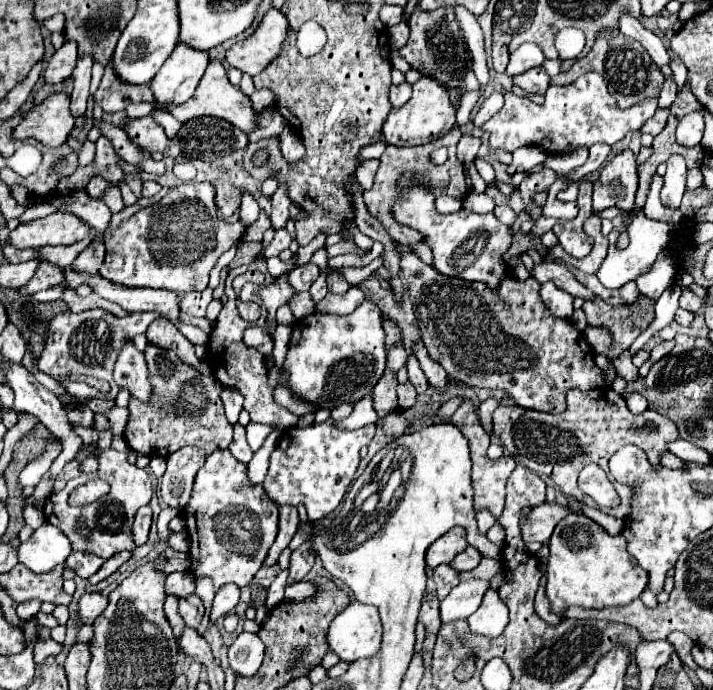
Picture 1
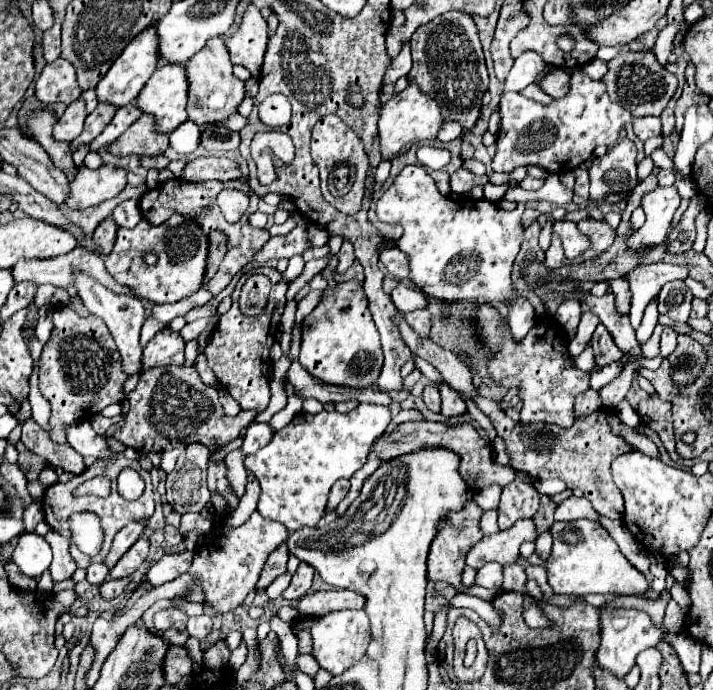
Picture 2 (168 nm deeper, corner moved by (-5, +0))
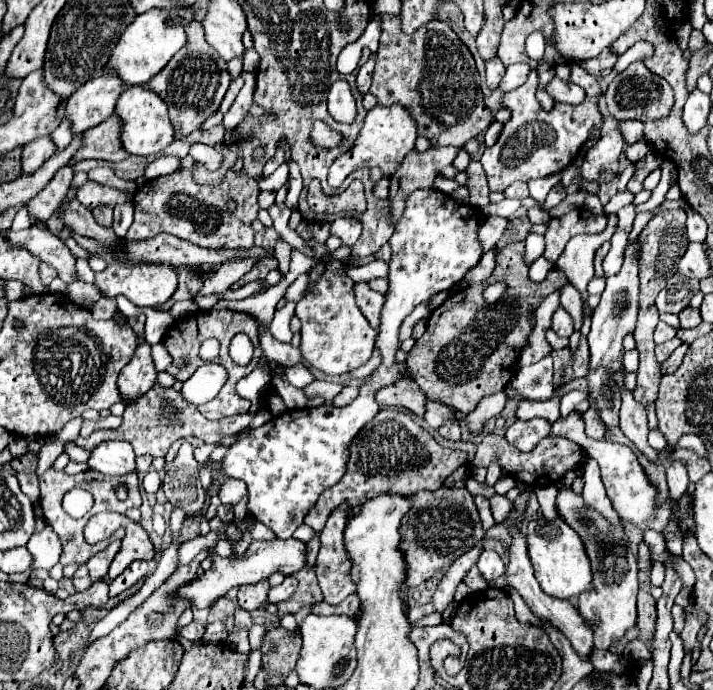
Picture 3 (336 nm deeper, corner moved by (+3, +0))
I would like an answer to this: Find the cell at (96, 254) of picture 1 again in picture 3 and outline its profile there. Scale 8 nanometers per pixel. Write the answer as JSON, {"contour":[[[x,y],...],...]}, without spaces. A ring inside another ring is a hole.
{"contour":[[[100,205],[100,207],[94,207],[92,213],[100,225],[110,227],[112,225],[112,209],[114,209],[112,205]]]}

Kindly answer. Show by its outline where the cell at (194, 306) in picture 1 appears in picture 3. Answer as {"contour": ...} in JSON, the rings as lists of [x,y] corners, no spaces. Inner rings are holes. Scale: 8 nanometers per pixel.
{"contour":[[[194,167],[180,169],[172,175],[164,175],[146,181],[134,193],[134,223],[126,233],[126,241],[146,241],[160,233],[170,233],[174,237],[186,239],[196,245],[206,245],[214,249],[246,249],[254,245],[252,221],[258,217],[258,183],[246,171],[228,169],[220,185],[200,185],[194,181]],[[232,199],[236,203],[234,213],[222,213],[216,219],[216,205],[226,205]]]}

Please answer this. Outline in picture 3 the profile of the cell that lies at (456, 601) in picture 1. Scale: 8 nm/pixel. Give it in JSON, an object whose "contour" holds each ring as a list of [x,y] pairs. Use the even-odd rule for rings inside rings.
{"contour":[[[482,549],[478,557],[478,569],[480,573],[486,573],[486,581],[492,581],[506,571],[506,565],[494,549]]]}

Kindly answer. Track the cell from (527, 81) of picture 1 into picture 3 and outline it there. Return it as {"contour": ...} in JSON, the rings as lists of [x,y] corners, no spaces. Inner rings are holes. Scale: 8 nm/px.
{"contour":[[[554,77],[548,85],[546,85],[546,91],[552,95],[554,101],[558,103],[572,103],[572,105],[578,105],[586,99],[586,91],[580,89],[576,83],[566,83],[558,77]]]}

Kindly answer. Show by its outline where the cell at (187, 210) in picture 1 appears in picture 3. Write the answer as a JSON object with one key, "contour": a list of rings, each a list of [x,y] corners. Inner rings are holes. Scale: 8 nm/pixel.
{"contour":[[[112,263],[104,271],[96,273],[94,283],[102,291],[104,297],[114,299],[116,295],[124,295],[136,307],[160,307],[176,291],[178,273],[176,273],[176,267],[172,267],[172,265],[144,265],[144,267],[136,267],[136,265]]]}

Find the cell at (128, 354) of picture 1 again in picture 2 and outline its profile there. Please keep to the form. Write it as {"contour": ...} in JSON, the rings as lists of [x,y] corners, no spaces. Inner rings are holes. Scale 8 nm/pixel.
{"contour":[[[78,273],[74,287],[80,293],[80,299],[84,301],[84,305],[88,307],[90,313],[102,317],[116,341],[116,347],[122,355],[122,371],[126,375],[138,375],[142,371],[142,345],[140,345],[140,327],[146,321],[146,307],[140,299],[136,297],[122,297],[112,293],[110,289],[98,285],[96,281],[90,281],[90,277],[82,277]]]}

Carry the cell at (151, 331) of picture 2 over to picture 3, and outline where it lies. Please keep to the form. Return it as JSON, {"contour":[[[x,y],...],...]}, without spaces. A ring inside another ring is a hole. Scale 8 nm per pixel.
{"contour":[[[146,309],[144,315],[146,315],[146,331],[144,331],[146,341],[150,345],[160,343],[162,337],[166,335],[166,331],[170,329],[170,325],[174,323],[172,315],[166,311],[160,311],[160,309]]]}

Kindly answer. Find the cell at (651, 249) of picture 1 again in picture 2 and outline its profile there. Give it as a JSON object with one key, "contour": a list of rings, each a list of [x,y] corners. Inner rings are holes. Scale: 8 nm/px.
{"contour":[[[652,263],[652,265],[638,265],[622,279],[628,281],[630,293],[632,293],[632,309],[630,309],[630,323],[634,329],[638,329],[644,309],[648,301],[660,293],[662,285],[674,279],[686,279],[688,269],[678,265],[664,265],[664,263]]]}

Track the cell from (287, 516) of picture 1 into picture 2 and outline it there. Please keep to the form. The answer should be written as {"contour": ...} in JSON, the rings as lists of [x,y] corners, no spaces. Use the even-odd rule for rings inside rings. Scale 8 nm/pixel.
{"contour":[[[282,543],[266,561],[266,565],[262,569],[262,577],[258,579],[258,589],[268,587],[278,575],[286,573],[286,561],[288,561],[288,545]]]}

